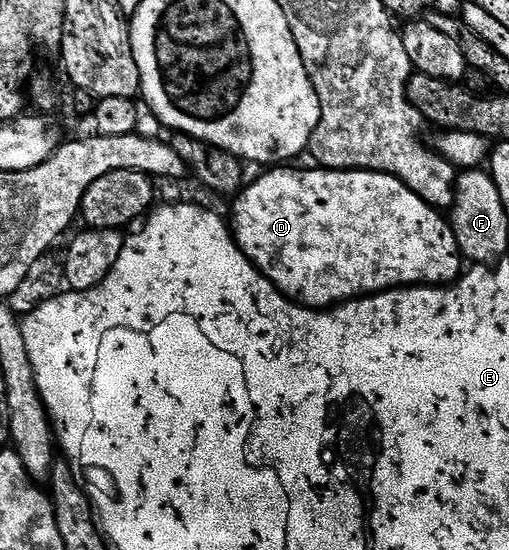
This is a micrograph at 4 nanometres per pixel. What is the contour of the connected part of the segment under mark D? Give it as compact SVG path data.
M275 166L264 176L259 176L255 181L248 183L238 193L235 204L235 224L233 220L233 235L239 243L239 248L248 258L251 265L260 272L277 291L283 293L288 300L293 300L304 308L326 310L336 304L345 304L348 300L373 296L376 292L390 292L393 288L408 286L447 286L459 279L465 268L463 255L459 252L457 238L453 234L448 217L438 208L430 208L428 204L409 186L405 186L396 176L384 172L341 172L334 168L310 166L311 168L291 168L295 166Z

